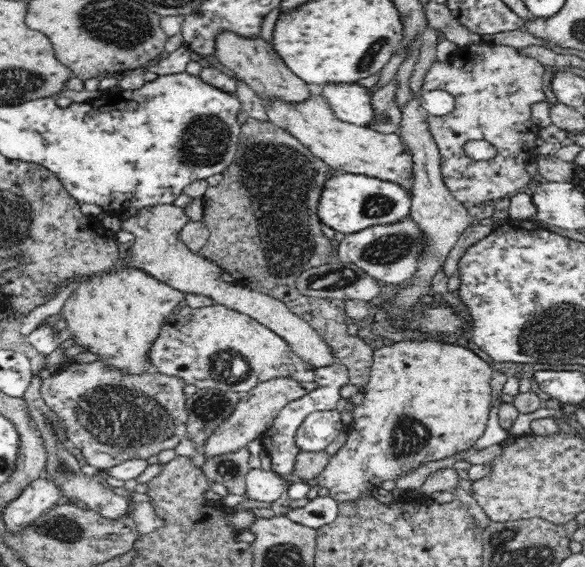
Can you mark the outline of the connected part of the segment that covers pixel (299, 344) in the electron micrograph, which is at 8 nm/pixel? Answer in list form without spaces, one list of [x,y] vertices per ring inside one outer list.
[[[158,204],[152,208],[142,208],[137,215],[120,219],[119,229],[135,236],[131,248],[131,265],[168,283],[174,290],[208,296],[213,302],[222,303],[232,310],[237,310],[253,318],[258,324],[276,333],[289,346],[290,350],[293,350],[314,368],[338,361],[332,356],[322,337],[302,317],[290,312],[283,301],[240,284],[233,286],[226,283],[220,275],[221,268],[215,263],[206,261],[197,253],[190,252],[179,237],[181,228],[184,228],[188,222],[192,222],[192,219],[188,218],[186,209],[174,204]]]

